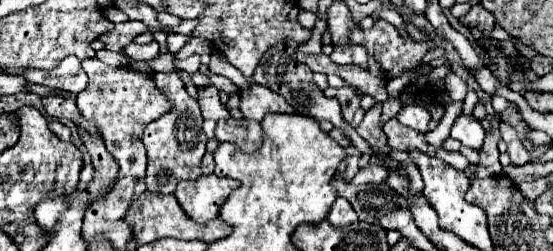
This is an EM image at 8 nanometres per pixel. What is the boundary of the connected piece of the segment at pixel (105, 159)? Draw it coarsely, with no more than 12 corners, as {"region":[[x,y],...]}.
{"region":[[80,129],[94,179],[88,183],[90,201],[108,193],[118,179],[118,163],[104,141]]}

